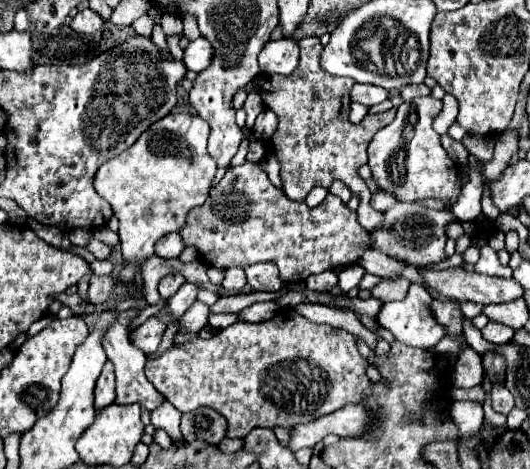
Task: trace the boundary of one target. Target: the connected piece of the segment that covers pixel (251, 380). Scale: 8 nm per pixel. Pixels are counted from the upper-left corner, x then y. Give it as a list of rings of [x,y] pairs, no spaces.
[[[281,308],[271,320],[265,320],[265,322],[259,322],[259,324],[251,324],[251,322],[235,322],[231,326],[227,326],[225,330],[219,330],[215,332],[211,338],[195,338],[193,342],[187,342],[187,344],[173,344],[169,350],[165,350],[161,356],[153,358],[153,360],[147,360],[147,378],[151,380],[151,384],[163,392],[167,396],[167,400],[179,410],[179,412],[191,412],[191,410],[197,410],[199,406],[211,406],[213,410],[217,410],[219,414],[223,414],[229,422],[229,430],[227,430],[227,436],[229,438],[237,438],[237,436],[247,436],[251,432],[251,428],[255,426],[267,426],[267,428],[273,428],[273,426],[285,426],[285,428],[293,428],[295,424],[303,424],[303,422],[311,422],[313,418],[319,418],[323,414],[331,414],[339,408],[343,408],[345,404],[355,404],[361,400],[361,396],[365,394],[371,394],[371,380],[367,378],[365,374],[365,368],[367,368],[367,360],[357,352],[355,348],[355,338],[353,334],[341,330],[341,328],[333,328],[333,326],[327,326],[327,324],[315,324],[315,322],[309,322],[305,320],[303,316],[299,316],[293,308]]]

